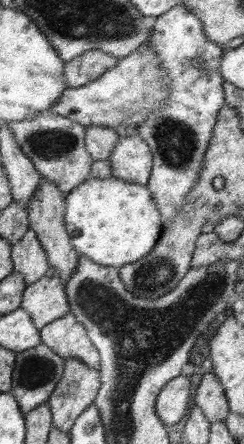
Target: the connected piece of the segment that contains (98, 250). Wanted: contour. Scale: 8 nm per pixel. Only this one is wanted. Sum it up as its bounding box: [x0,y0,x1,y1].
[65,178,164,267]

